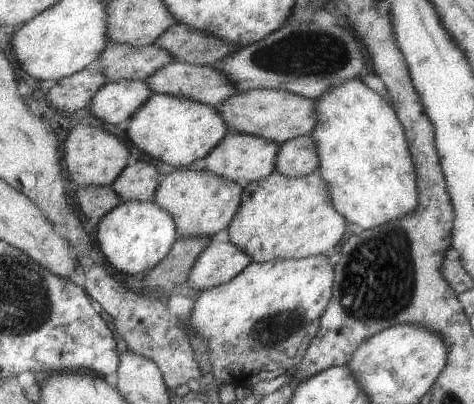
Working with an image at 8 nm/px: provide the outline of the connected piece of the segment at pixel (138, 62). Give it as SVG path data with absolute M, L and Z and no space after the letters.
M110 43L96 65L112 81L145 81L173 61L173 54L156 44L136 47L127 43Z

